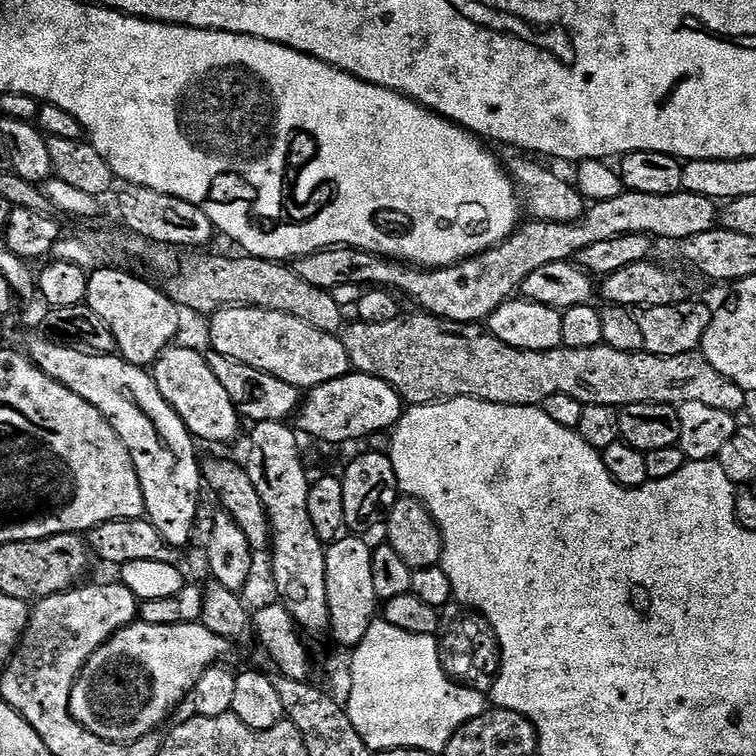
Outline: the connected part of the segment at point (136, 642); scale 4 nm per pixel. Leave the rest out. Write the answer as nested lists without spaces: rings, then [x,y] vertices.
[[[133,622],[122,630],[115,632],[107,643],[88,659],[76,685],[72,691],[70,710],[74,718],[90,734],[98,734],[98,738],[108,740],[112,744],[133,744],[143,736],[153,735],[156,727],[179,706],[189,699],[198,678],[207,668],[215,668],[228,656],[230,642],[226,638],[218,638],[218,634],[210,634],[206,626],[199,624],[183,624],[182,626],[150,626],[143,622]]]

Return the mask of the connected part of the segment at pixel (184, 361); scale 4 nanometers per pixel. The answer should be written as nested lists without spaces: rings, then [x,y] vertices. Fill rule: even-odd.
[[[173,346],[166,349],[151,365],[150,371],[158,390],[162,390],[162,398],[174,406],[176,413],[186,422],[197,441],[208,444],[228,444],[240,432],[242,417],[230,402],[230,394],[226,394],[222,382],[210,370],[208,357],[196,348],[179,348]]]

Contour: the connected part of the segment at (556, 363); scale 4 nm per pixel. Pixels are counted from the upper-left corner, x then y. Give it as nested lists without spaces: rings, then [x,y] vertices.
[[[401,314],[394,322],[374,322],[362,324],[352,322],[343,329],[342,339],[352,368],[374,378],[382,378],[400,395],[405,405],[438,404],[445,400],[474,398],[491,404],[522,406],[530,408],[543,405],[546,398],[553,394],[567,394],[578,398],[578,402],[625,408],[631,404],[650,402],[651,404],[670,404],[679,406],[686,402],[703,402],[714,406],[714,410],[726,410],[740,414],[744,408],[746,393],[730,378],[718,374],[714,366],[699,351],[678,354],[677,356],[655,356],[649,352],[623,352],[599,344],[593,348],[552,348],[549,352],[518,350],[506,346],[493,332],[479,323],[459,324],[453,320],[442,320],[438,316]]]

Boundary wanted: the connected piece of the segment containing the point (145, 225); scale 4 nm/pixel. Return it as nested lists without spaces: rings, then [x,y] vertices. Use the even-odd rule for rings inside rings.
[[[129,184],[120,196],[120,220],[125,229],[155,244],[168,244],[177,250],[204,248],[214,237],[210,218],[198,206],[170,194],[158,194],[146,186]]]

